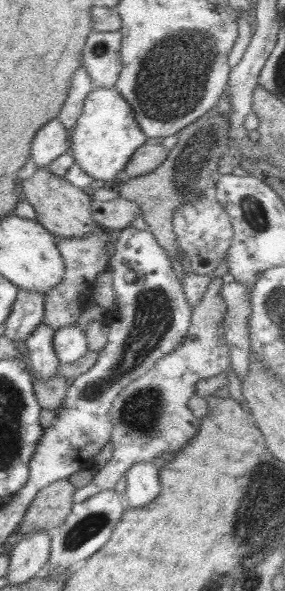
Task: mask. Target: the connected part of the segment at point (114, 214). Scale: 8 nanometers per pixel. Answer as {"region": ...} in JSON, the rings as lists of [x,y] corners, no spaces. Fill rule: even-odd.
{"region":[[[120,196],[115,200],[109,201],[93,199],[91,207],[92,218],[95,220],[95,223],[113,230],[122,230],[131,226],[131,221],[137,215],[140,215],[140,205]]]}

